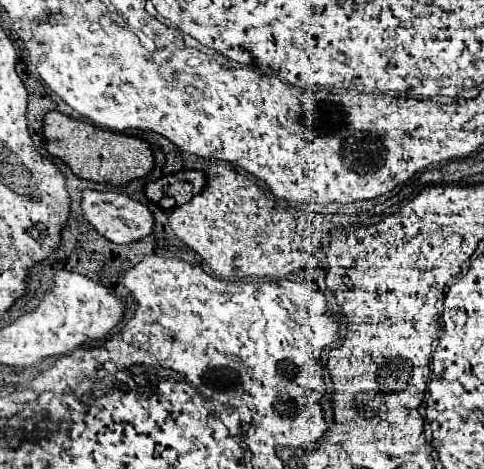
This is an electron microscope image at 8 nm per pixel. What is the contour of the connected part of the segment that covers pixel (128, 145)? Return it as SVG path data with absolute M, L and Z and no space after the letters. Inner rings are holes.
M51 110L43 116L41 134L43 134L45 150L51 156L61 158L73 170L75 176L85 178L85 180L125 184L125 182L131 182L135 178L149 174L149 170L153 168L153 154L145 140L137 136L103 130L89 122L73 120L57 110Z

